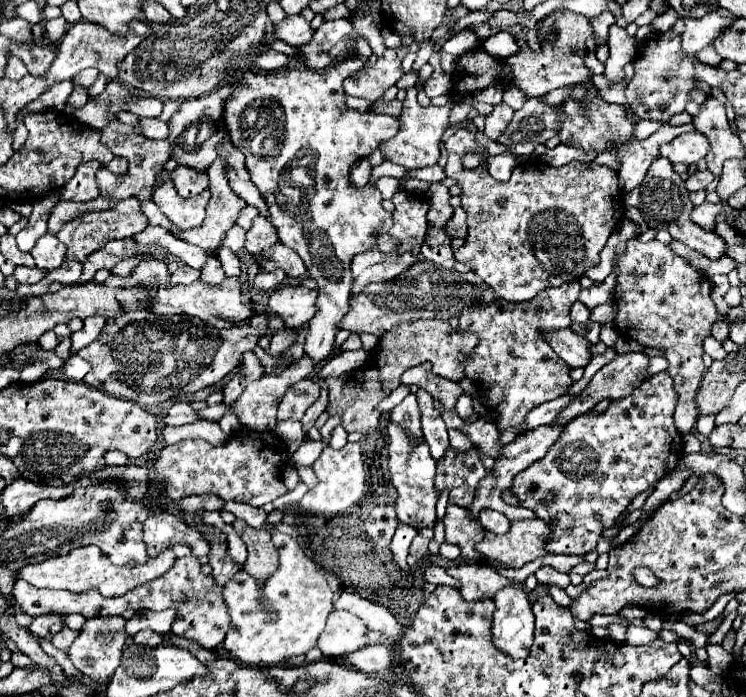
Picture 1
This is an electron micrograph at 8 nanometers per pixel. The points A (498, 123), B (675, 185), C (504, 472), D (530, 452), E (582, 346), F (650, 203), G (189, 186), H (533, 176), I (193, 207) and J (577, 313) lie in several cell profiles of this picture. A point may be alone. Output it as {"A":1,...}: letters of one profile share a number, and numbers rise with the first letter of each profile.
{"A":1,"B":2,"C":3,"D":3,"E":4,"F":2,"G":5,"H":6,"I":7,"J":8}

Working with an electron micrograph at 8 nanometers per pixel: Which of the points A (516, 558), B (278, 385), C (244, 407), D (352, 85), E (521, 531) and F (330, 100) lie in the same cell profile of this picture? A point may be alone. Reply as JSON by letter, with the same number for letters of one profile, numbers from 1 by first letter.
{"A":1,"B":2,"C":2,"D":3,"E":1,"F":4}

